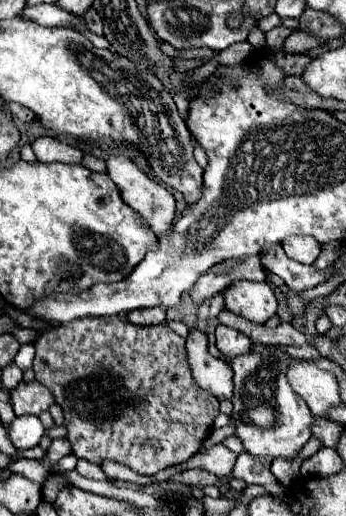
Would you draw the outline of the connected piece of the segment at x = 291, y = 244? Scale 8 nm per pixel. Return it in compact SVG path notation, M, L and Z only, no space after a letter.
M291 235L291 237L283 239L281 245L291 259L295 259L299 263L305 263L305 265L315 263L319 253L321 253L319 241L311 235Z

